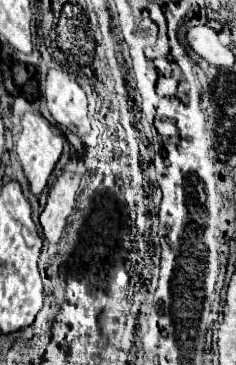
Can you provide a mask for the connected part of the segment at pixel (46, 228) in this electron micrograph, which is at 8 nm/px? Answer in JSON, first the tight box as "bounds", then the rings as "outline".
{"bounds":[39,173,79,243],"outline":[[[63,173],[57,177],[53,187],[49,189],[47,205],[39,217],[45,239],[53,239],[55,243],[55,231],[65,231],[67,217],[75,209],[75,199],[79,193],[79,177],[75,173]]]}

